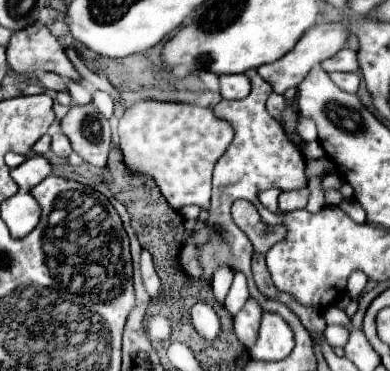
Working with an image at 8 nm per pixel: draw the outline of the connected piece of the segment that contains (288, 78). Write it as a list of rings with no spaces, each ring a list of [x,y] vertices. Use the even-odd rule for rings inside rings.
[[[319,23],[315,27],[311,27],[309,31],[305,31],[305,35],[297,41],[297,45],[285,53],[281,59],[269,63],[269,65],[261,65],[257,71],[259,75],[271,83],[275,93],[285,93],[291,87],[299,87],[299,83],[307,77],[307,73],[311,71],[311,67],[319,65],[321,61],[329,59],[331,55],[335,55],[339,49],[345,47],[347,41],[347,29],[341,23]]]

